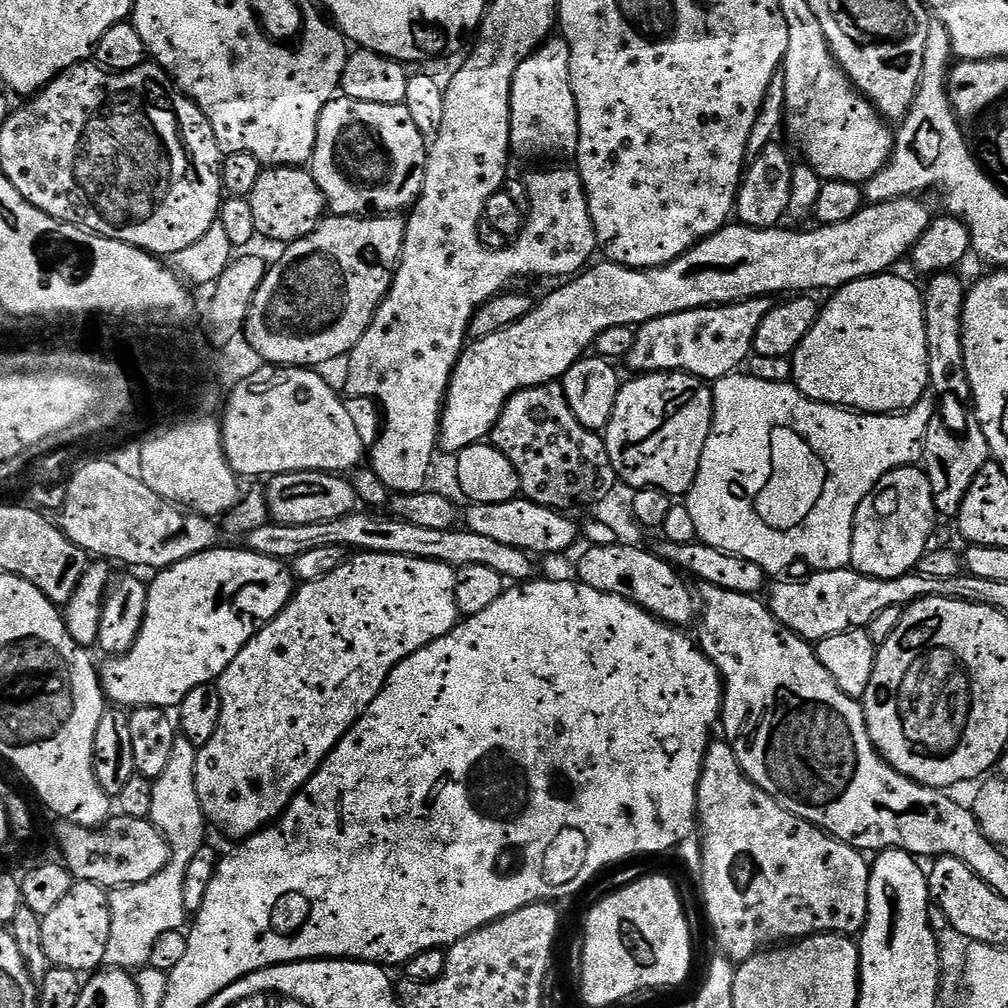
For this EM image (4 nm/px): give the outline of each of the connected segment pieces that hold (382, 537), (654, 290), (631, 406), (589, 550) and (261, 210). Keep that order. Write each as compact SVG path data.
M357 510L337 520L314 522L310 526L269 522L258 526L258 530L250 530L250 534L242 537L242 544L249 552L266 554L266 558L285 562L295 560L298 554L306 554L306 550L318 550L318 546L339 544L349 549L350 547L356 548L352 550L360 552L381 552L433 560L449 564L454 569L462 566L490 566L490 570L498 570L498 574L502 574L508 582L527 582L533 579L533 557L514 546L502 546L494 542L494 538L486 538L483 534L469 532L464 526L457 526L450 530L430 530L427 526L418 526L414 522L406 522L391 514L378 515L382 514Z
M899 196L896 200L890 202L882 202L881 204L868 204L860 209L858 214L854 214L854 218L846 218L846 222L838 222L837 224L820 224L816 226L813 232L791 232L785 226L777 226L775 228L748 228L739 222L729 222L724 227L719 228L714 235L708 236L705 240L700 241L693 248L689 248L687 252L683 252L677 260L672 260L669 264L663 264L661 268L627 268L621 264L611 262L603 262L595 268L589 267L587 270L579 273L575 278L569 279L561 288L556 288L544 301L537 303L530 310L530 314L526 314L526 318L522 318L518 322L514 322L512 326L506 326L506 330L498 330L496 334L490 334L481 340L472 340L465 347L460 360L456 363L456 369L452 372L452 377L448 383L448 393L444 396L444 410L440 413L440 439L439 447L444 448L451 454L459 454L463 448L469 448L472 444L478 444L487 441L492 435L492 428L498 422L501 410L506 406L506 402L516 392L520 392L523 388L533 388L539 384L551 384L559 381L568 373L570 366L574 366L576 361L581 359L595 345L596 336L602 334L606 330L610 330L614 326L639 326L645 324L647 320L654 318L662 318L666 314L678 314L686 311L687 308L711 308L714 304L735 304L738 300L749 300L755 296L766 296L769 298L775 297L775 292L788 292L784 294L812 294L815 293L815 288L829 288L835 290L844 287L844 285L861 280L867 276L879 276L887 273L900 259L907 257L911 253L913 246L918 242L918 238L922 238L922 234L932 223L933 213L928 213L928 208L923 204L923 199L916 196Z
M649 372L647 374L636 374L631 377L633 380L621 383L620 393L614 402L614 414L610 418L608 427L602 435L604 445L610 454L610 462L616 471L617 481L624 481L632 488L657 488L668 493L673 498L683 497L692 488L694 478L698 474L698 466L702 458L702 450L706 446L706 438L710 434L712 425L712 390L705 381L699 380L697 376L691 376L685 372Z
M591 545L585 547L576 564L575 575L579 583L594 586L594 590L609 592L627 600L633 600L652 616L673 626L688 626L698 616L698 596L688 589L689 581L663 556L655 551L647 552L644 546L636 545Z
M265 167L261 171L254 190L247 196L250 210L254 213L254 226L257 237L265 236L268 240L281 240L287 246L306 238L320 221L325 219L326 205L322 190L318 190L318 182L314 182L311 171L307 167L273 168Z

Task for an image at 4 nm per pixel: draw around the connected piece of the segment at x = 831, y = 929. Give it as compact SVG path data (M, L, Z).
M727 742L709 743L702 770L698 778L698 794L696 795L696 819L699 831L702 833L700 841L701 868L698 873L700 879L700 892L704 895L704 912L708 915L708 924L712 927L712 936L721 953L733 962L743 962L756 956L759 952L771 949L773 946L783 945L785 942L806 940L809 936L847 936L849 938L860 934L867 921L867 900L868 900L868 874L870 860L865 853L858 848L851 848L846 842L835 840L822 828L815 824L806 822L794 814L790 814L770 794L766 794L751 778L744 773L738 758L734 754L731 744Z

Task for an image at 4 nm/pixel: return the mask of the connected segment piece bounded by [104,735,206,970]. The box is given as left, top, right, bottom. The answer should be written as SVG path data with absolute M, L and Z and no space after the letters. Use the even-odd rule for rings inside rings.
M177 735L174 750L170 750L170 762L166 762L166 770L162 770L162 774L156 777L152 785L154 810L150 819L153 826L166 838L172 857L162 871L150 878L150 882L111 889L108 898L110 942L106 942L104 959L108 968L139 970L145 967L150 958L150 950L154 950L154 942L158 942L159 936L185 927L182 886L186 878L186 866L190 866L194 854L198 854L198 850L206 844L206 821L196 789L197 751L185 736Z

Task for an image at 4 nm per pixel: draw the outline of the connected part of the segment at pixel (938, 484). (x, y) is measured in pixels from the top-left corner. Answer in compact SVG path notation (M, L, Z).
M932 419L924 439L922 467L930 482L934 506L941 517L955 517L962 504L962 498L966 498L966 490L970 490L970 482L974 482L978 470L982 470L982 466L989 463L989 460L988 440L979 426L969 427L967 432L959 436L946 428L943 420Z

